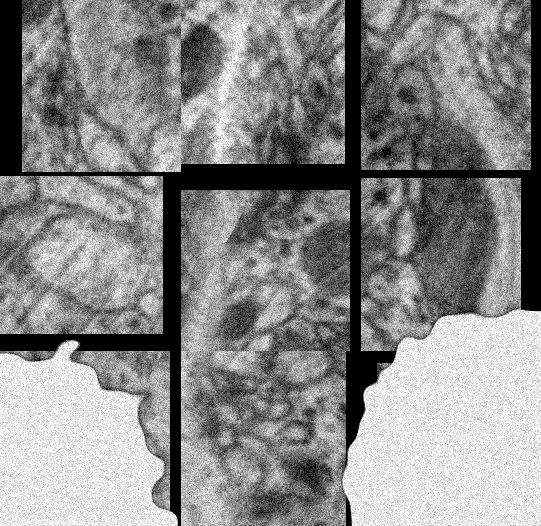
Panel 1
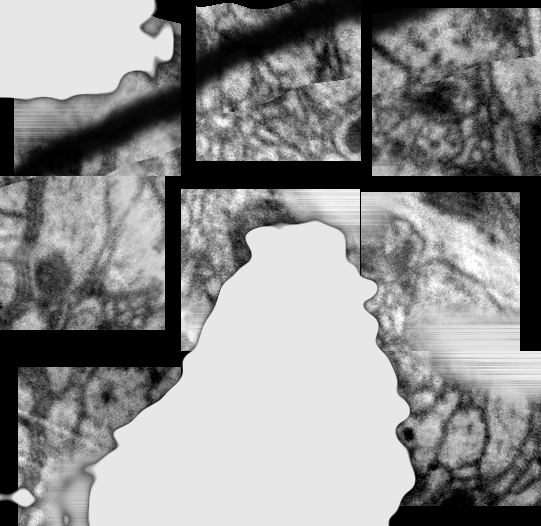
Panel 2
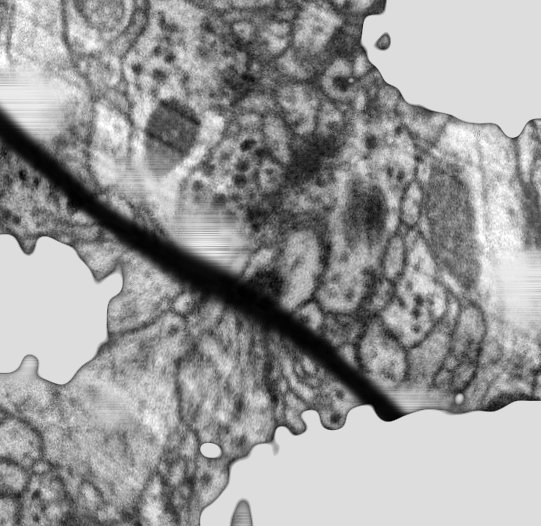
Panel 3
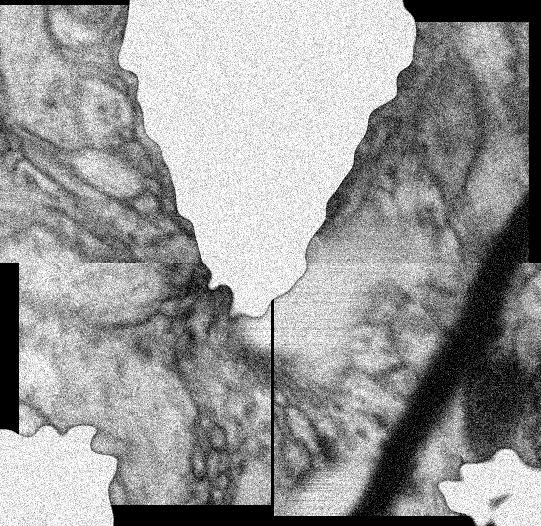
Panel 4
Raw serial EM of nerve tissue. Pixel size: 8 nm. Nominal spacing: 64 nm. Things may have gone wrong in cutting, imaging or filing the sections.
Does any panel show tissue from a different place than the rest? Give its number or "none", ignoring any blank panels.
2

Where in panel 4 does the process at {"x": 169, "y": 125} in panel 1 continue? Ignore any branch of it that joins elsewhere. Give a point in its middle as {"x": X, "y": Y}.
{"x": 107, "y": 173}

